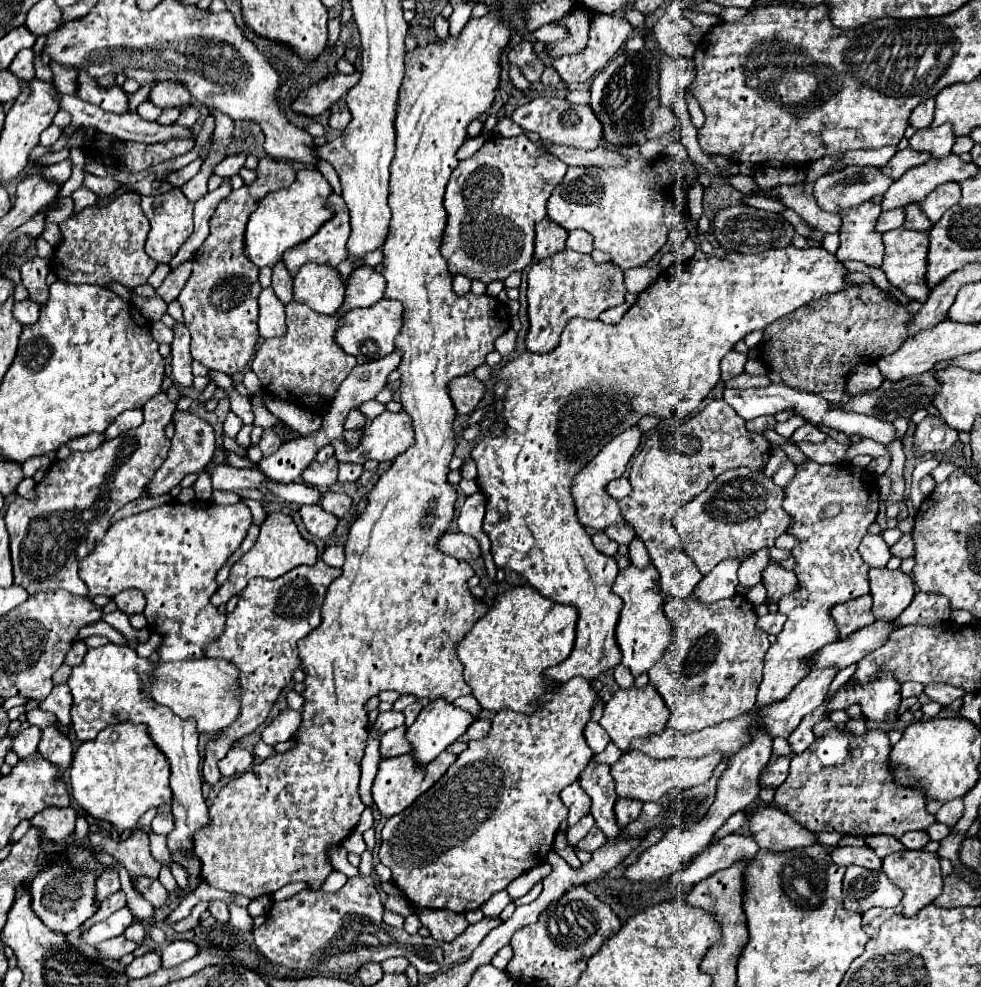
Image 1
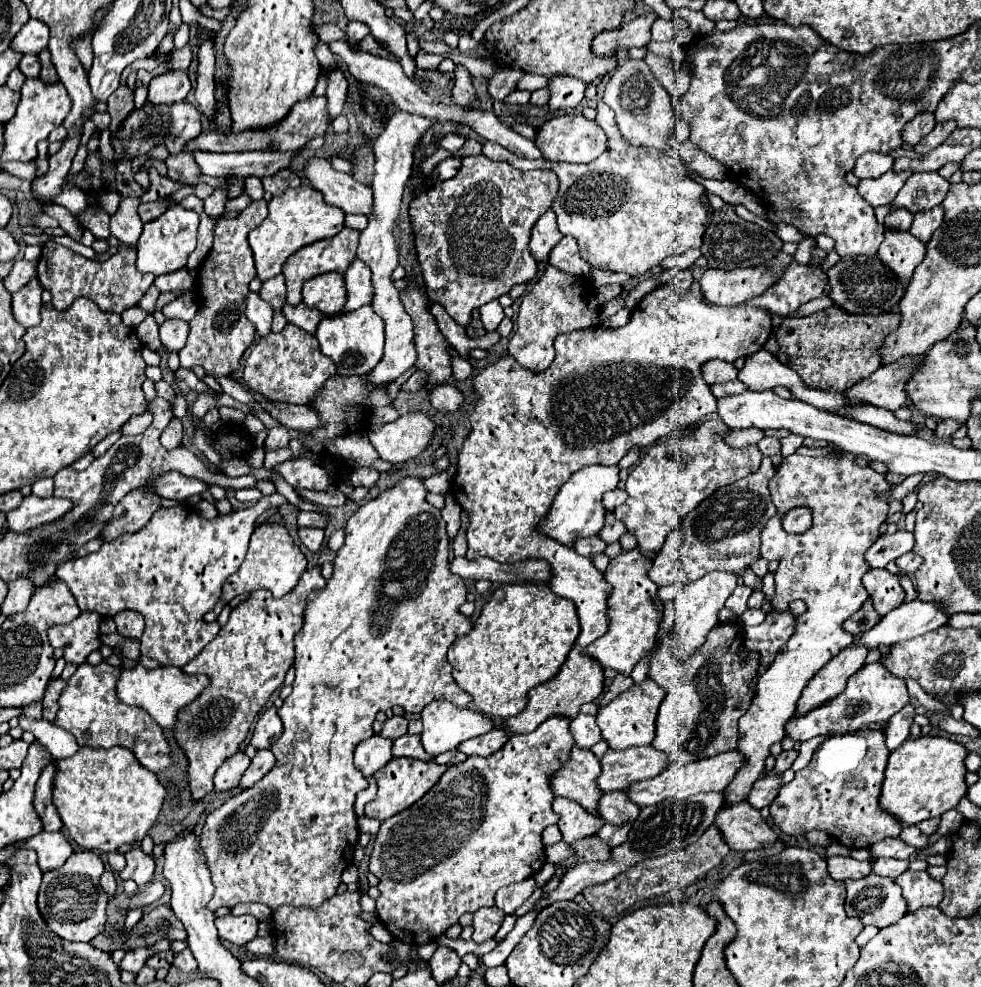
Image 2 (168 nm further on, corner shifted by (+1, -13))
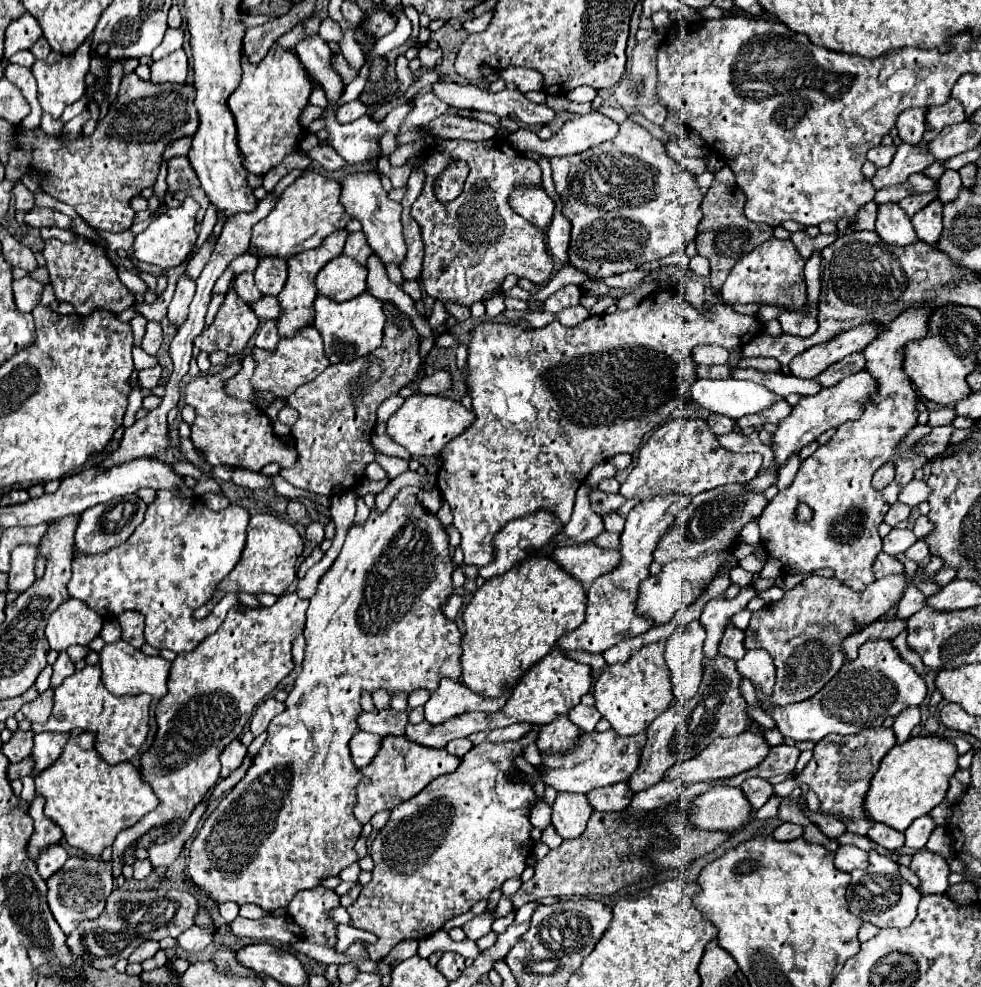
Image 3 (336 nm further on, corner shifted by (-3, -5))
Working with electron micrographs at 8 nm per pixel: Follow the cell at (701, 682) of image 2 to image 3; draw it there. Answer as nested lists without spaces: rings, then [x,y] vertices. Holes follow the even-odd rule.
[[[717,654],[715,658],[707,660],[699,692],[691,700],[687,700],[687,704],[679,704],[679,708],[675,708],[675,698],[671,698],[667,710],[661,716],[657,716],[653,724],[647,728],[647,746],[643,750],[641,766],[629,778],[631,790],[639,792],[657,784],[669,766],[673,766],[679,760],[689,760],[691,756],[697,756],[715,738],[739,736],[741,732],[745,732],[749,718],[745,712],[747,702],[741,696],[741,682],[743,676],[737,672],[737,666],[731,658]]]

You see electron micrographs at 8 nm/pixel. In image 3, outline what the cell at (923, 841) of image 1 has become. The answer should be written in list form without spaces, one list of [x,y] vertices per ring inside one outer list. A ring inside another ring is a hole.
[[[877,822],[873,828],[869,828],[867,836],[869,836],[873,842],[877,842],[879,846],[889,848],[889,850],[899,850],[899,848],[903,848],[903,844],[905,844],[903,832],[891,828],[891,826],[887,826],[887,824],[879,824],[879,822]]]

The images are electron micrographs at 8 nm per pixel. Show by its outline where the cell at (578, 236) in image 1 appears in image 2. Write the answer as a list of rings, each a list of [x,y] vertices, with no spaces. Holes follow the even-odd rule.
[[[573,236],[561,238],[561,242],[549,254],[549,264],[559,268],[561,272],[567,272],[573,276],[587,276],[589,274],[589,264],[585,264],[585,260],[581,260],[579,246],[575,244]]]

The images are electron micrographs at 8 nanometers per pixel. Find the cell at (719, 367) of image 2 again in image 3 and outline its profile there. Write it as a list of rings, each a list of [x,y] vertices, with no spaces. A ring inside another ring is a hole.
[[[703,344],[699,348],[695,348],[693,358],[697,364],[705,364],[705,366],[715,366],[715,364],[727,364],[729,360],[729,352],[721,346],[709,346]]]

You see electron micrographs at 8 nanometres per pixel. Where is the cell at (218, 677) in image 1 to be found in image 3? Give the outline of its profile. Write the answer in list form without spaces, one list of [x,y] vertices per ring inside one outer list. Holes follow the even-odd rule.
[[[119,640],[115,644],[105,644],[101,654],[101,670],[103,670],[103,684],[117,696],[121,694],[151,694],[153,698],[161,700],[167,692],[169,670],[171,662],[163,660],[161,656],[145,656],[141,650],[135,650],[131,644]]]

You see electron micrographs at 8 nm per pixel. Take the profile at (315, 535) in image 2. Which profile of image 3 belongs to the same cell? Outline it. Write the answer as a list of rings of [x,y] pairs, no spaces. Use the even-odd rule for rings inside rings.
[[[311,522],[309,526],[307,526],[307,540],[311,540],[311,542],[323,542],[323,524],[321,522]]]

